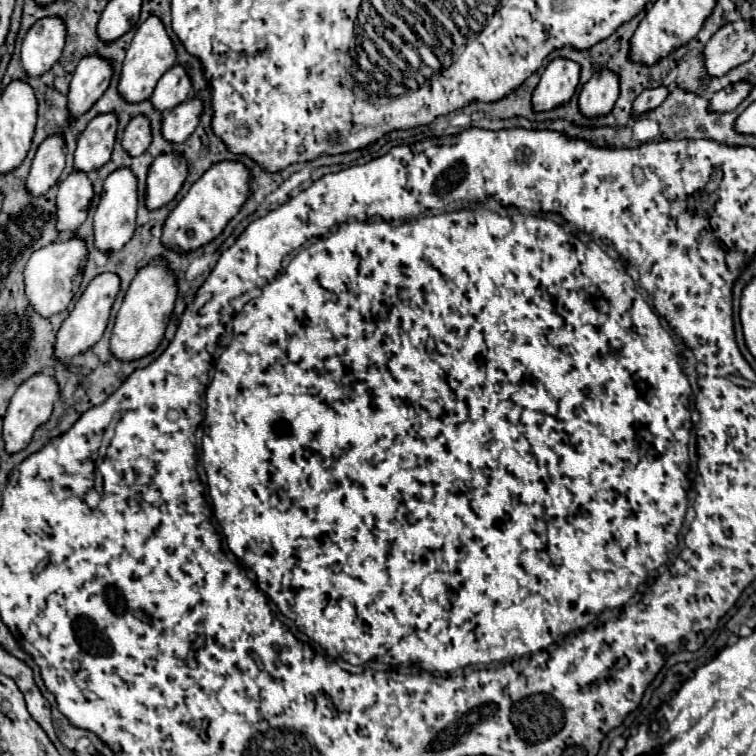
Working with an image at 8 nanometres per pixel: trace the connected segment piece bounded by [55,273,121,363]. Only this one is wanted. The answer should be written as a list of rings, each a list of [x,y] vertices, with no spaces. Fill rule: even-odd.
[[[103,273],[103,275],[97,275],[89,287],[83,291],[83,295],[79,297],[79,301],[75,303],[75,307],[71,309],[69,317],[63,321],[59,333],[57,333],[57,343],[55,343],[55,355],[61,359],[61,361],[71,361],[75,355],[91,349],[101,337],[103,337],[103,331],[109,323],[109,315],[111,315],[111,307],[113,307],[113,301],[119,293],[119,287],[121,287],[121,279],[119,275],[115,273]]]

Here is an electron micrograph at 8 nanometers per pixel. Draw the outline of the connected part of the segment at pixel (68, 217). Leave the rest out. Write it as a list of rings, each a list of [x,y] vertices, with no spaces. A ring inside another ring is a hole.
[[[83,171],[69,173],[69,177],[59,185],[59,193],[57,193],[57,229],[65,231],[65,233],[77,231],[79,225],[87,217],[87,209],[89,209],[91,199],[93,199],[91,175],[83,175]]]

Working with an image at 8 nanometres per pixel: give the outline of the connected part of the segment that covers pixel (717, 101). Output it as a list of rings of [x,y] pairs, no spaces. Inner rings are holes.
[[[731,83],[731,87],[725,87],[723,91],[717,91],[711,97],[711,109],[719,113],[733,111],[749,93],[751,93],[751,83]]]

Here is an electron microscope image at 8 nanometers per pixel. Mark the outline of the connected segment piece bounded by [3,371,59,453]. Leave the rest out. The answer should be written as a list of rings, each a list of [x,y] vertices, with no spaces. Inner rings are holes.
[[[39,373],[39,375],[33,375],[31,379],[27,379],[25,383],[19,385],[19,389],[15,391],[11,403],[9,403],[9,409],[7,409],[7,415],[5,415],[5,427],[3,427],[3,439],[5,439],[5,449],[9,453],[15,453],[15,451],[21,451],[29,445],[31,437],[33,437],[33,431],[45,423],[53,411],[53,405],[59,397],[59,385],[57,385],[57,379],[53,375],[47,375],[47,373]]]

